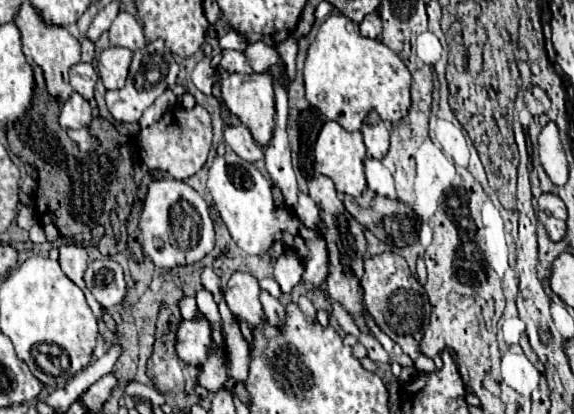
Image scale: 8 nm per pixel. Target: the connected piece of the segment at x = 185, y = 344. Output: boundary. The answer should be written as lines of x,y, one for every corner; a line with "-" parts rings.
205,316
197,320
181,320
175,334
175,352
187,366
201,366
209,358
209,350
215,346
211,338
211,326

